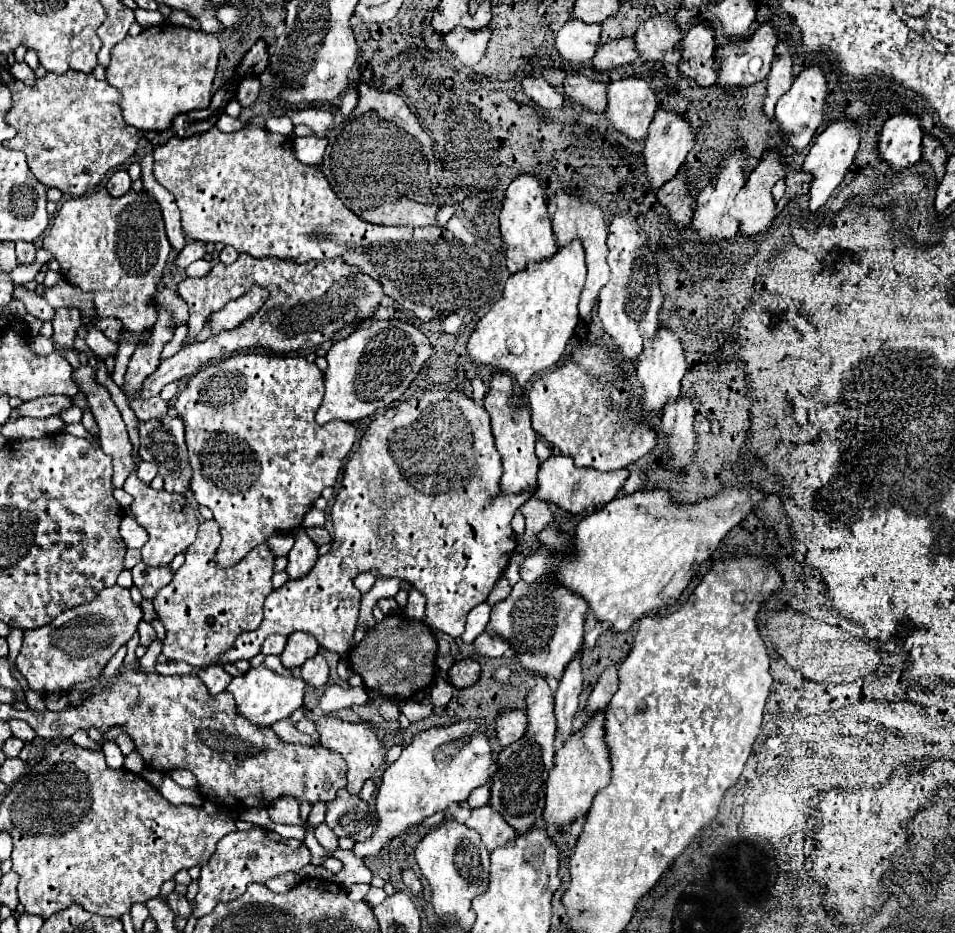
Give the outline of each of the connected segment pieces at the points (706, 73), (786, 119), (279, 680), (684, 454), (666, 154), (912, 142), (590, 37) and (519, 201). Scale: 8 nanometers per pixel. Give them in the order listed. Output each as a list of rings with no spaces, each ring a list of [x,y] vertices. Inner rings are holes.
[[[697,23],[685,33],[681,45],[683,61],[679,71],[687,79],[695,79],[701,87],[711,87],[717,81],[717,61],[715,61],[715,33],[709,25]]]
[[[809,65],[807,69],[803,69],[793,87],[777,101],[777,107],[775,107],[775,117],[779,121],[779,127],[781,131],[785,133],[785,139],[789,141],[789,145],[795,149],[795,151],[803,151],[809,141],[813,139],[817,127],[821,125],[823,121],[823,115],[825,115],[825,105],[827,105],[827,77],[823,73],[823,69],[819,65]]]
[[[259,665],[259,667],[251,667],[245,675],[241,677],[235,677],[227,691],[233,693],[235,701],[237,701],[237,711],[249,719],[251,723],[255,725],[261,725],[261,727],[269,727],[271,723],[279,721],[279,719],[285,719],[289,717],[295,709],[299,709],[303,705],[303,697],[305,697],[305,681],[301,677],[283,677],[275,671],[271,671],[269,667],[265,665]]]
[[[683,393],[677,399],[669,399],[663,407],[663,431],[667,433],[667,443],[671,459],[663,461],[665,467],[687,467],[695,459],[695,433],[693,433],[693,405]]]
[[[659,109],[655,115],[655,121],[649,127],[649,137],[645,143],[645,167],[647,167],[647,177],[649,177],[649,187],[651,189],[661,189],[669,179],[673,179],[683,165],[687,153],[695,145],[695,129],[691,127],[689,119],[683,115],[677,115],[671,109]]]
[[[909,111],[895,113],[885,121],[881,135],[877,151],[895,171],[901,171],[921,159],[923,129],[917,115],[911,115]]]
[[[571,19],[557,35],[557,49],[565,61],[583,63],[593,59],[601,37],[601,25],[587,25],[581,19]]]
[[[523,173],[519,175],[505,193],[503,199],[503,211],[501,211],[501,235],[503,235],[503,245],[507,251],[507,267],[511,273],[523,271],[527,267],[527,261],[541,261],[545,257],[551,257],[559,247],[557,247],[557,237],[551,227],[551,219],[547,213],[547,201],[543,195],[541,179]]]

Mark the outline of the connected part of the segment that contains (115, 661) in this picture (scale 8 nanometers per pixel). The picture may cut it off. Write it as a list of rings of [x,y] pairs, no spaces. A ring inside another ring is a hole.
[[[127,647],[119,649],[117,655],[113,655],[113,659],[107,663],[107,667],[103,669],[103,681],[109,681],[111,677],[115,677],[123,665],[123,659],[125,659],[125,653],[127,653]]]

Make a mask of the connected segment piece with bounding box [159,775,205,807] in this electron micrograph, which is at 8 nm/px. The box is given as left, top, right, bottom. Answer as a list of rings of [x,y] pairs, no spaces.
[[[163,775],[163,783],[159,787],[159,793],[173,805],[195,805],[195,807],[203,807],[203,797],[197,789],[185,789],[179,787],[177,783],[173,783],[167,775]]]

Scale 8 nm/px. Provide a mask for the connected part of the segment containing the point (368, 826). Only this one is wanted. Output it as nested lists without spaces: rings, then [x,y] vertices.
[[[341,789],[337,799],[329,803],[325,821],[333,827],[335,835],[351,837],[355,841],[365,841],[375,831],[377,815],[367,801],[359,799],[359,795]]]

